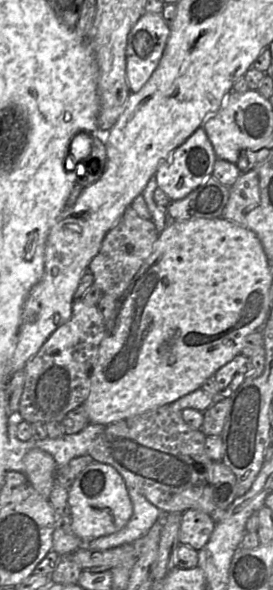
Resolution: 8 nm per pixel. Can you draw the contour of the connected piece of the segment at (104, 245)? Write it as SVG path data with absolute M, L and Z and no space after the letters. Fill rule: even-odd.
M130 206L105 234L98 252L88 265L94 283L103 294L121 299L131 284L134 276L154 250L160 233L150 219L141 218Z

